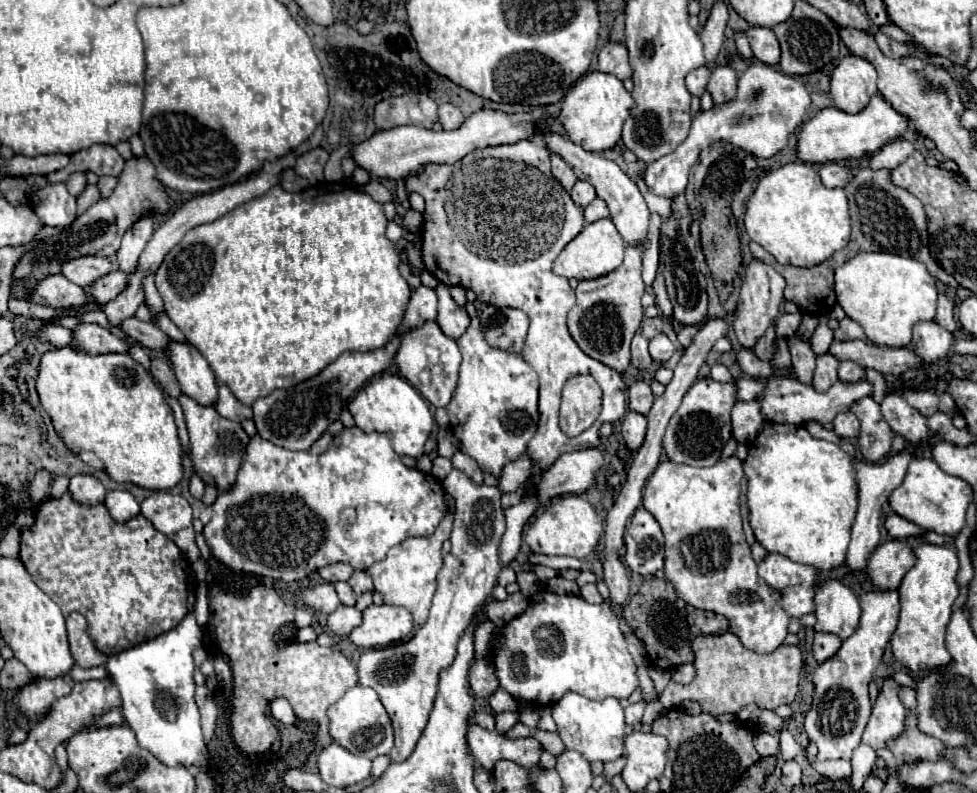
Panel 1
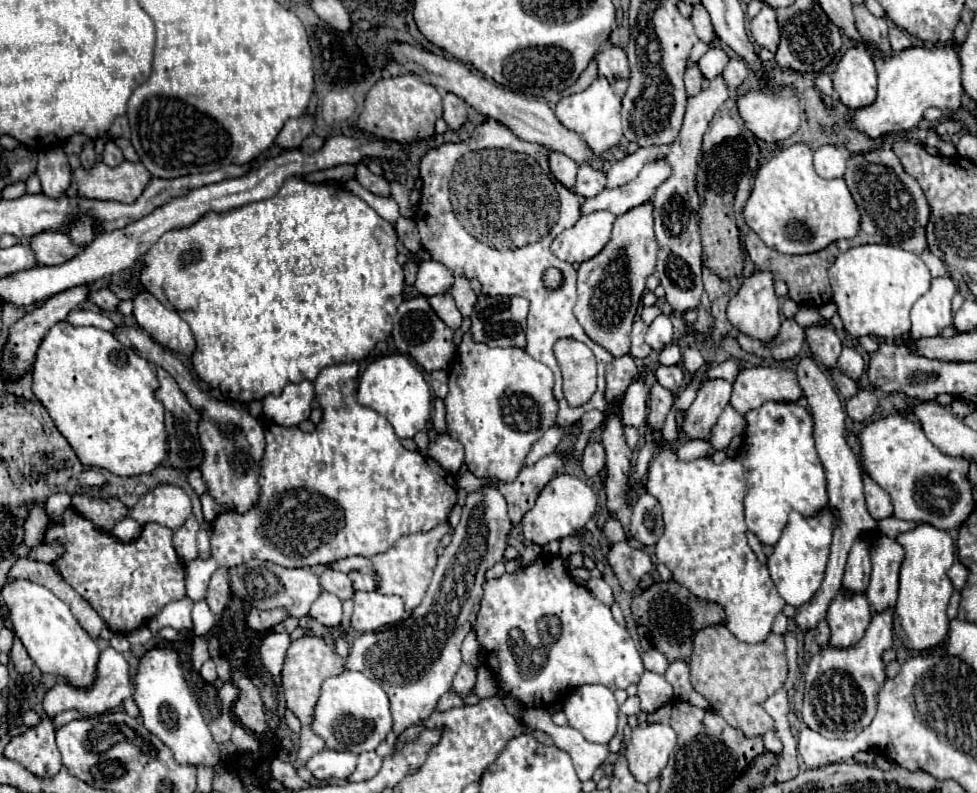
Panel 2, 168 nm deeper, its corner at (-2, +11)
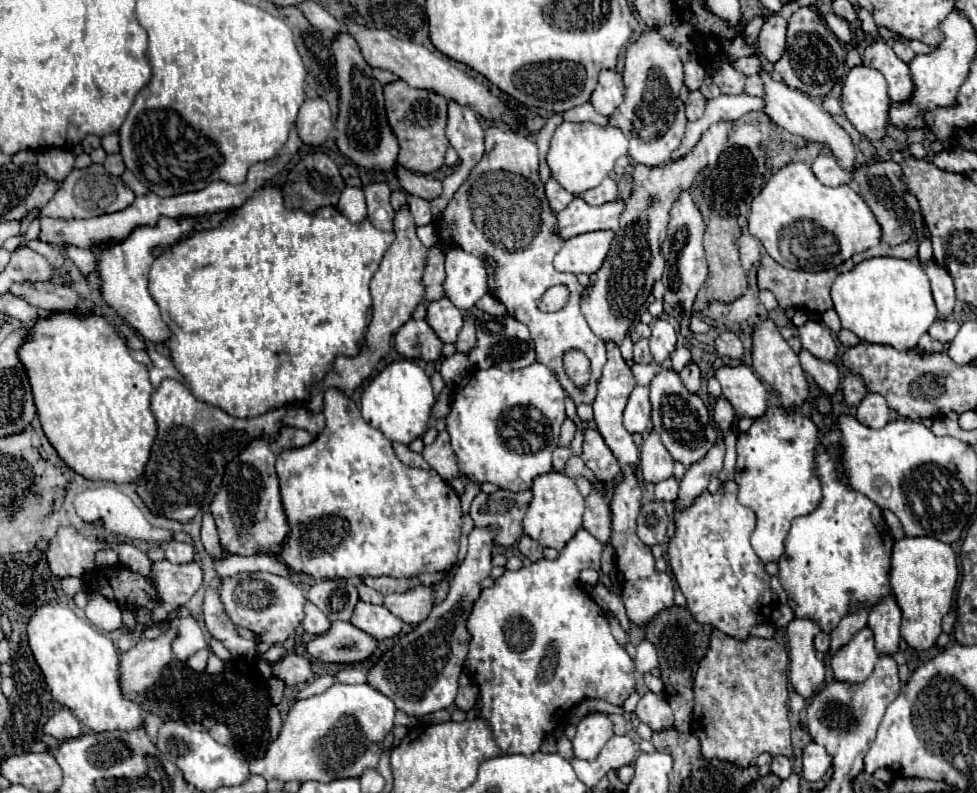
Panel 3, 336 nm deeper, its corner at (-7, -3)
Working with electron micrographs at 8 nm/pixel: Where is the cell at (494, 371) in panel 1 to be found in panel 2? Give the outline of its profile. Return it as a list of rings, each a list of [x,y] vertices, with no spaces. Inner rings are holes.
[[[463,333],[457,357],[449,371],[449,395],[445,397],[449,435],[465,447],[465,465],[475,477],[493,477],[513,481],[523,467],[523,459],[531,445],[553,425],[557,401],[553,401],[553,373],[547,365],[535,361],[519,347],[489,347],[473,341],[471,333]]]

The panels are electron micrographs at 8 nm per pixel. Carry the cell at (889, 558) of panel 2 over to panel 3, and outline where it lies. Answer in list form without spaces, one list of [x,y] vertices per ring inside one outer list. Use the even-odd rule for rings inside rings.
[[[892,595],[870,611],[868,629],[874,633],[874,645],[880,655],[894,655],[900,643],[900,607]]]

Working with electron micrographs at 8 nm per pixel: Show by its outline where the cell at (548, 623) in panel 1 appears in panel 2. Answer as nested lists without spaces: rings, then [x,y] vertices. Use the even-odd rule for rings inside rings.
[[[567,537],[565,541],[561,541],[561,551],[557,557],[537,559],[529,567],[519,567],[515,573],[503,575],[495,581],[487,581],[483,585],[485,595],[481,599],[481,611],[477,615],[477,621],[473,623],[473,629],[483,645],[487,665],[495,671],[501,683],[501,691],[511,693],[525,707],[545,707],[585,683],[605,685],[613,691],[627,689],[631,683],[639,683],[645,671],[641,653],[627,627],[619,625],[613,619],[611,609],[605,603],[595,599],[585,587],[571,581],[563,559],[569,553],[577,551],[581,551],[581,537]]]

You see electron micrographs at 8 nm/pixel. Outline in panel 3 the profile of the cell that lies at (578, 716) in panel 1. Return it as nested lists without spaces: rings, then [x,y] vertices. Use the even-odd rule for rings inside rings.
[[[596,713],[596,715],[584,717],[578,723],[576,737],[572,739],[574,755],[584,761],[594,761],[600,749],[604,747],[604,743],[610,739],[610,735],[614,735],[614,731],[608,715]]]

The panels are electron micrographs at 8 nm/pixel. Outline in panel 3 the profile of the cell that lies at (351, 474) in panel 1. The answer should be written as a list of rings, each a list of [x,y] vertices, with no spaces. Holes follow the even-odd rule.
[[[338,389],[324,393],[324,431],[306,447],[286,449],[278,455],[282,503],[292,527],[280,559],[294,571],[316,579],[350,577],[414,577],[420,573],[446,573],[456,563],[462,533],[462,509],[456,491],[430,469],[406,467],[392,449],[392,443],[370,427],[356,403]]]

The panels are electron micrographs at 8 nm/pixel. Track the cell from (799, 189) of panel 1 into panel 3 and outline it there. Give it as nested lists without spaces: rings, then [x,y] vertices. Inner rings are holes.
[[[788,163],[772,175],[752,201],[748,225],[750,233],[762,241],[766,253],[776,263],[812,273],[842,265],[854,253],[878,245],[882,237],[872,209],[852,185],[826,187],[806,163]]]

